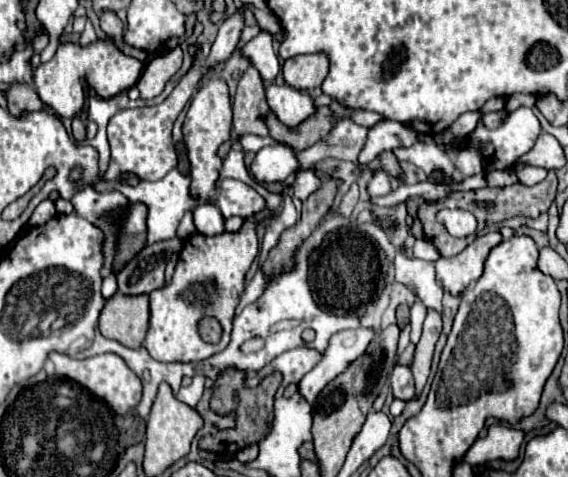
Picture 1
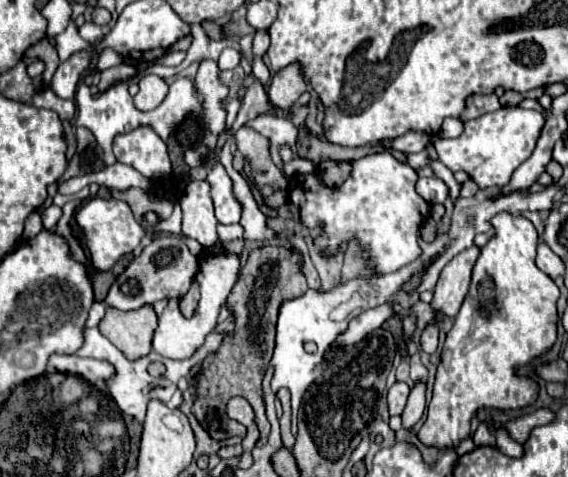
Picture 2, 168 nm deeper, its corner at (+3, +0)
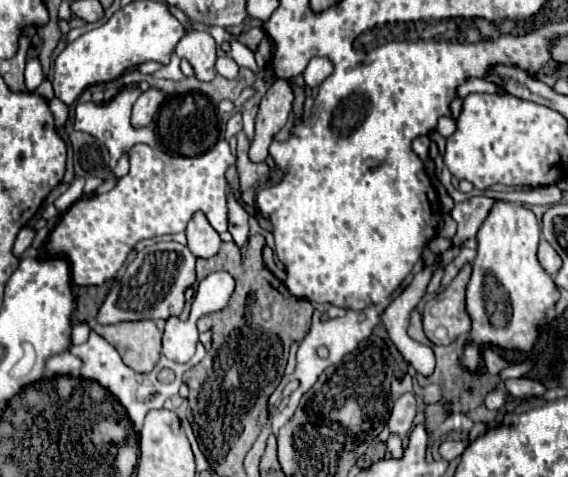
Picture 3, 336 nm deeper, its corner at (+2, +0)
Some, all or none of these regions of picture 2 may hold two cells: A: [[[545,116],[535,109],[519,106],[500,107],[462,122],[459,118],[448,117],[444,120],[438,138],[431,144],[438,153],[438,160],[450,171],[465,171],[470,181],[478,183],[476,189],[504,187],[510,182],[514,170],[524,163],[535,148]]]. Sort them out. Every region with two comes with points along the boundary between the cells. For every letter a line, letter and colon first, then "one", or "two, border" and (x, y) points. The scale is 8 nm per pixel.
A: two, border (464, 122), (463, 130), (456, 137), (439, 136)

